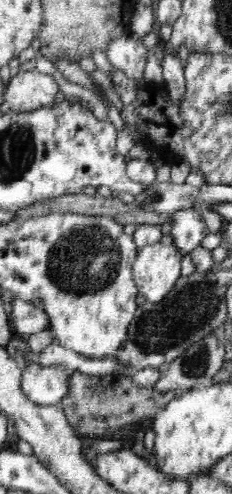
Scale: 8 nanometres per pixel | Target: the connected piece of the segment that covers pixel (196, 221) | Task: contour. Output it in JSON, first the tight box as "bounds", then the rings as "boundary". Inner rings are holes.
{"bounds":[172,209,209,256],"boundary":[[[182,209],[172,214],[172,238],[174,246],[184,256],[190,255],[197,247],[201,247],[203,240],[209,236],[209,230],[198,209]]]}

